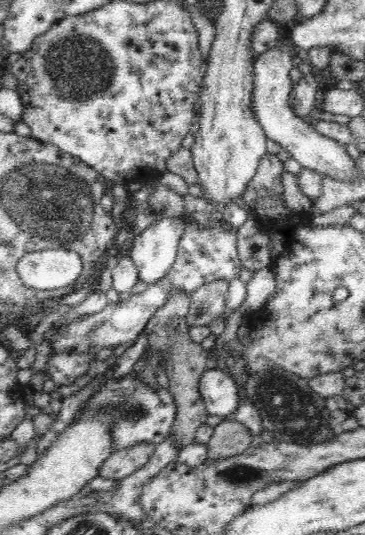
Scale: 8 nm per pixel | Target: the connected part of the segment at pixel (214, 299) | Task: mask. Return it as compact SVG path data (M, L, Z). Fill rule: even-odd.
M214 281L202 285L190 296L186 322L190 327L208 326L213 319L221 317L227 310L226 299L229 283Z

